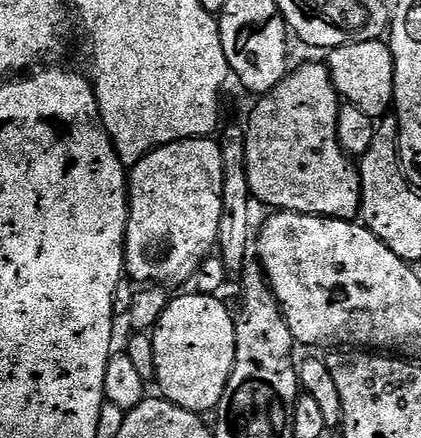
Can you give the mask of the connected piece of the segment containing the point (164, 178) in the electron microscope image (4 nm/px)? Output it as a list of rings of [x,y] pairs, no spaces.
[[[215,137],[206,138],[183,138],[177,142],[171,142],[152,150],[142,160],[138,160],[131,167],[128,176],[128,223],[126,224],[126,236],[124,237],[124,264],[126,274],[136,284],[159,284],[165,288],[180,286],[188,282],[196,274],[196,269],[204,262],[208,253],[213,253],[218,236],[218,220],[222,220],[222,180],[224,169],[222,168],[222,152],[220,143]]]

